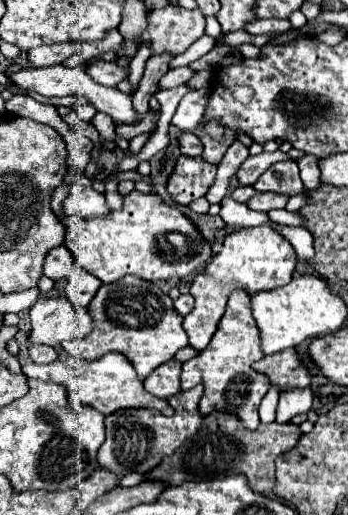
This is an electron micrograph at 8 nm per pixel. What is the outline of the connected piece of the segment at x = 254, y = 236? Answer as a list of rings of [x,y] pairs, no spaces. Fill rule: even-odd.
[[[265,224],[265,226],[243,228],[227,234],[223,248],[193,280],[191,294],[195,298],[195,308],[185,316],[183,322],[183,328],[189,336],[189,344],[197,350],[203,350],[211,342],[217,324],[225,312],[227,300],[235,288],[245,288],[251,290],[251,294],[255,294],[259,290],[285,286],[295,272],[295,264],[297,264],[297,254],[293,246],[273,226]]]

